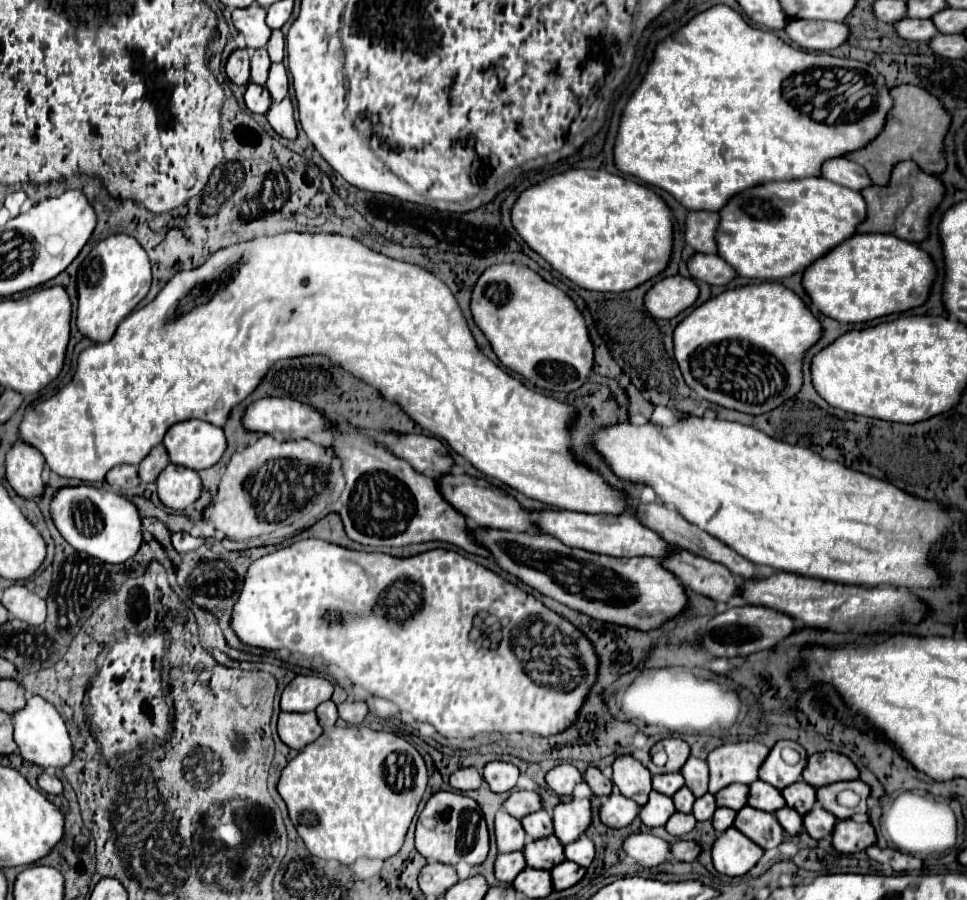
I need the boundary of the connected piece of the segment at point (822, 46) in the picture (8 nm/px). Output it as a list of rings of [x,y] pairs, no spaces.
[[[791,20],[785,32],[803,50],[831,50],[841,46],[849,36],[845,24],[817,20]]]

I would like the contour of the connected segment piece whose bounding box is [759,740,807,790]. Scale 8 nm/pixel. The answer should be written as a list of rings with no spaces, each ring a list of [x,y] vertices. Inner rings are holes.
[[[779,740],[779,742],[771,748],[771,752],[767,754],[767,758],[763,760],[763,764],[761,764],[761,768],[759,768],[759,780],[769,782],[769,784],[775,786],[777,790],[783,790],[783,788],[787,788],[789,784],[793,784],[793,782],[797,782],[797,780],[801,778],[801,772],[803,772],[803,768],[805,768],[805,764],[807,764],[807,754],[805,754],[805,750],[803,750],[797,742]],[[785,746],[789,746],[789,748],[793,748],[793,750],[799,752],[801,758],[799,758],[797,764],[789,766],[789,764],[781,758],[781,750],[783,750]]]

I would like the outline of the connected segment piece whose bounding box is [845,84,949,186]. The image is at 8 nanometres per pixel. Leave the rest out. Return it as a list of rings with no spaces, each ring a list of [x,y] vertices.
[[[911,84],[895,86],[889,90],[889,94],[893,98],[893,108],[889,110],[889,116],[885,118],[883,130],[867,146],[845,154],[845,158],[863,166],[871,182],[881,186],[885,186],[889,180],[889,168],[901,160],[917,162],[917,166],[927,174],[941,174],[945,170],[941,144],[949,128],[947,112],[941,108],[939,100],[933,98],[927,90],[911,86]]]

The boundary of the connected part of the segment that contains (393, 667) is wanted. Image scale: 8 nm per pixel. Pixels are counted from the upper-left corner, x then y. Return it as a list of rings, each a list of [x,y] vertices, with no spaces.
[[[309,538],[309,540],[299,540],[299,542],[289,544],[289,546],[283,546],[283,548],[275,550],[273,554],[267,554],[261,560],[255,560],[249,566],[241,596],[239,596],[239,600],[235,604],[235,610],[233,610],[233,630],[249,646],[259,646],[259,648],[265,648],[265,650],[285,648],[291,654],[301,654],[301,656],[307,656],[307,658],[321,656],[329,666],[341,668],[351,684],[357,684],[357,686],[369,690],[373,696],[391,700],[393,704],[399,706],[401,712],[411,714],[419,722],[433,724],[437,728],[437,732],[445,738],[473,738],[481,732],[531,732],[531,734],[551,736],[551,734],[557,734],[557,732],[565,730],[575,720],[591,684],[595,682],[599,660],[597,660],[597,654],[591,648],[589,640],[583,634],[579,634],[579,632],[573,634],[569,630],[567,636],[575,638],[577,656],[567,658],[565,666],[563,666],[563,662],[561,662],[563,654],[559,654],[557,658],[553,658],[553,672],[549,670],[549,676],[555,676],[555,684],[549,686],[549,684],[537,682],[535,678],[531,678],[527,674],[527,670],[523,668],[523,662],[517,658],[517,654],[513,650],[513,644],[511,644],[513,630],[529,616],[539,616],[543,622],[551,622],[551,612],[535,596],[525,594],[517,586],[499,578],[495,572],[483,568],[481,564],[475,564],[473,560],[463,558],[457,552],[435,548],[435,550],[429,550],[429,552],[421,552],[417,556],[397,558],[397,556],[381,554],[381,552],[357,552],[357,550],[341,548],[341,546],[331,544],[327,540]]]

